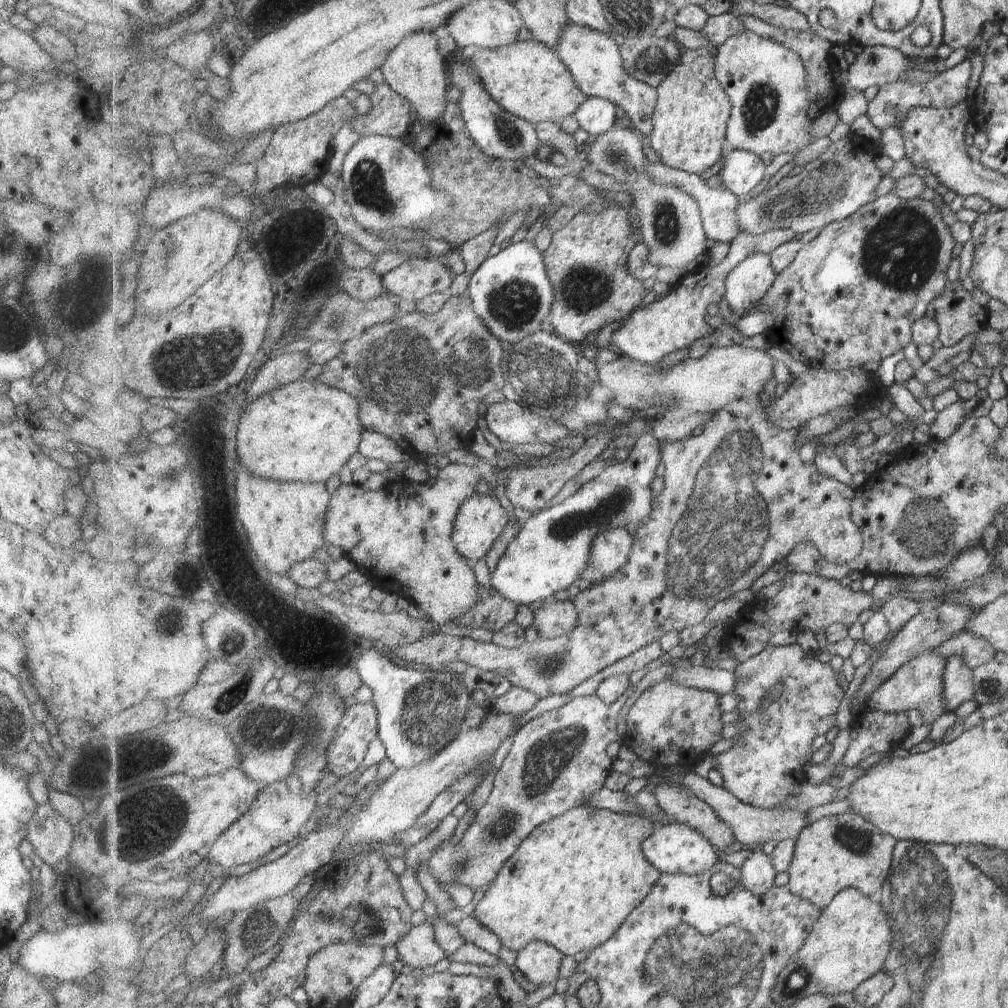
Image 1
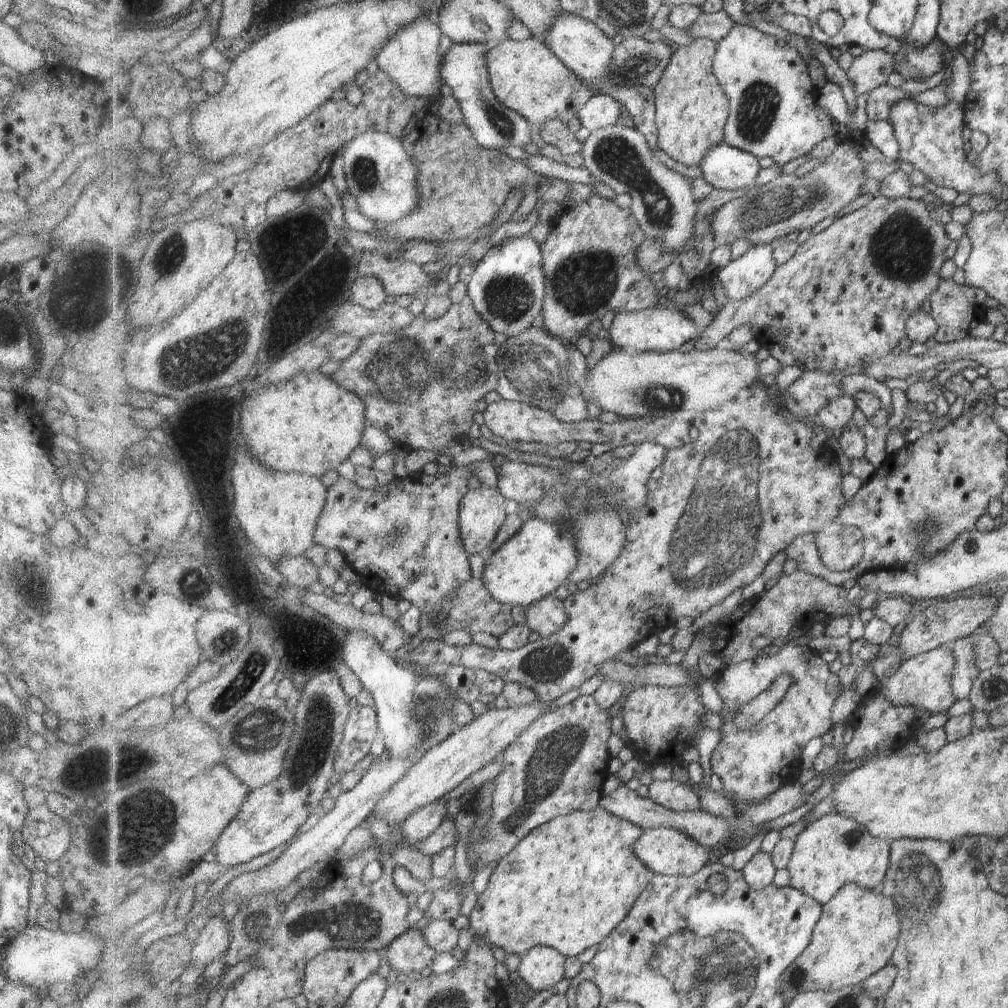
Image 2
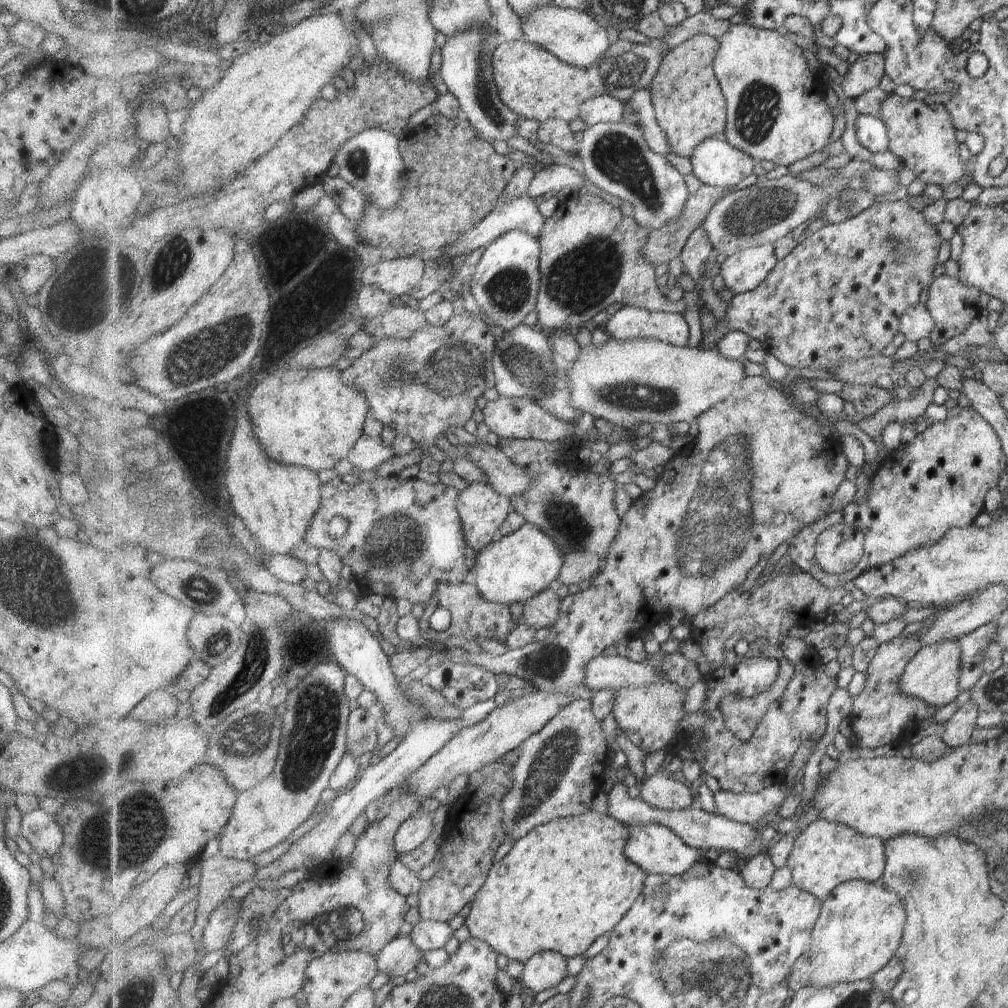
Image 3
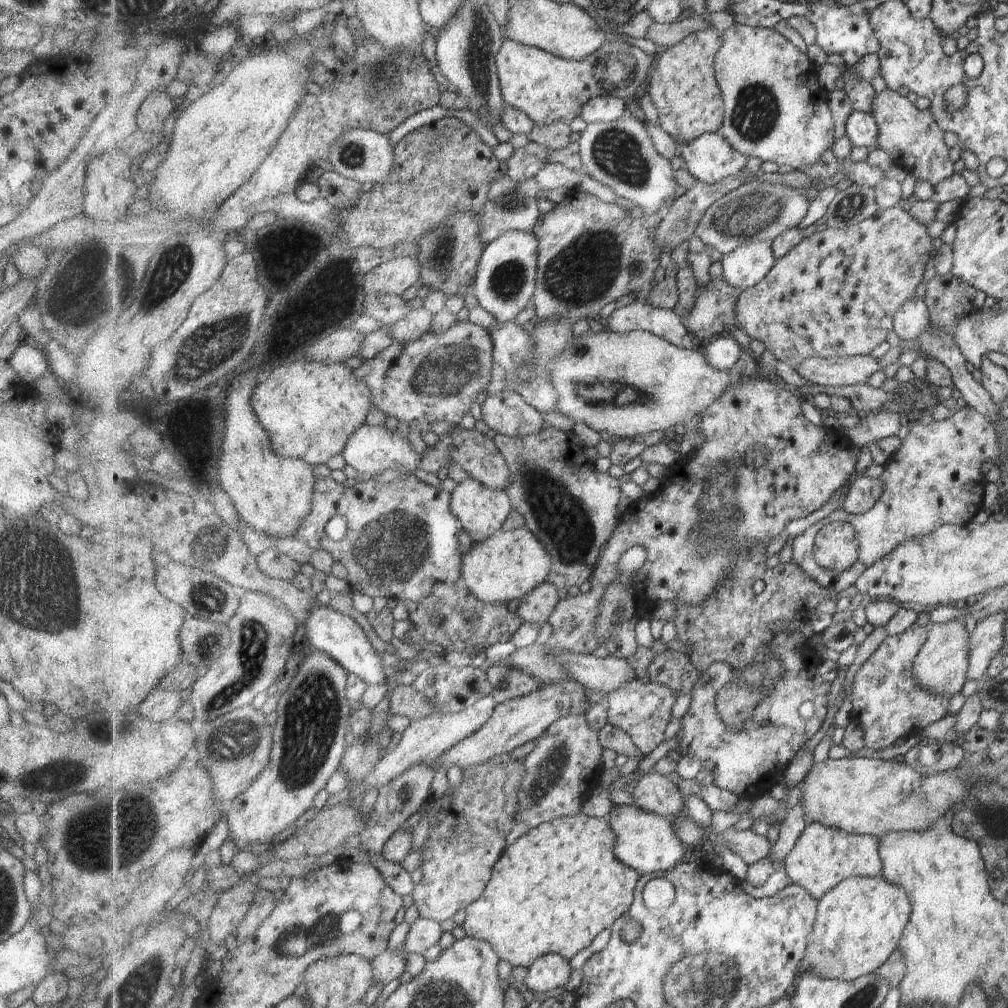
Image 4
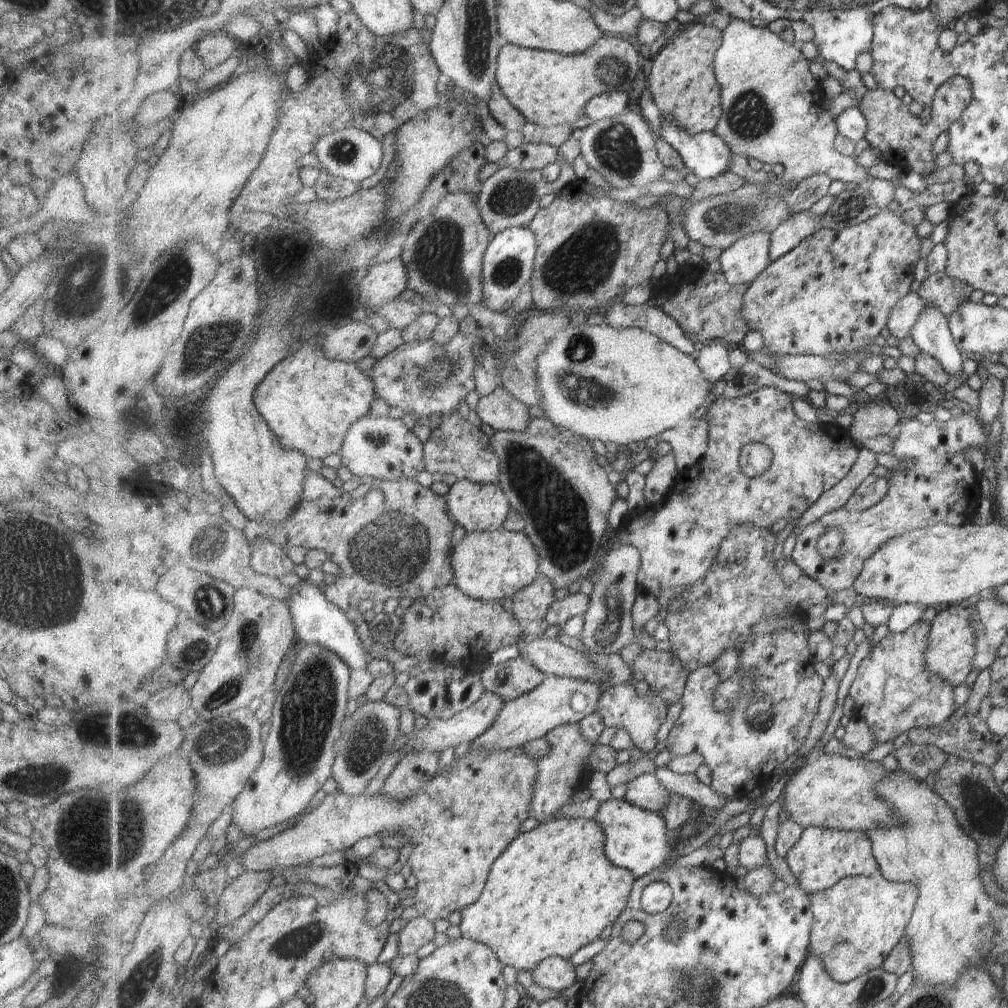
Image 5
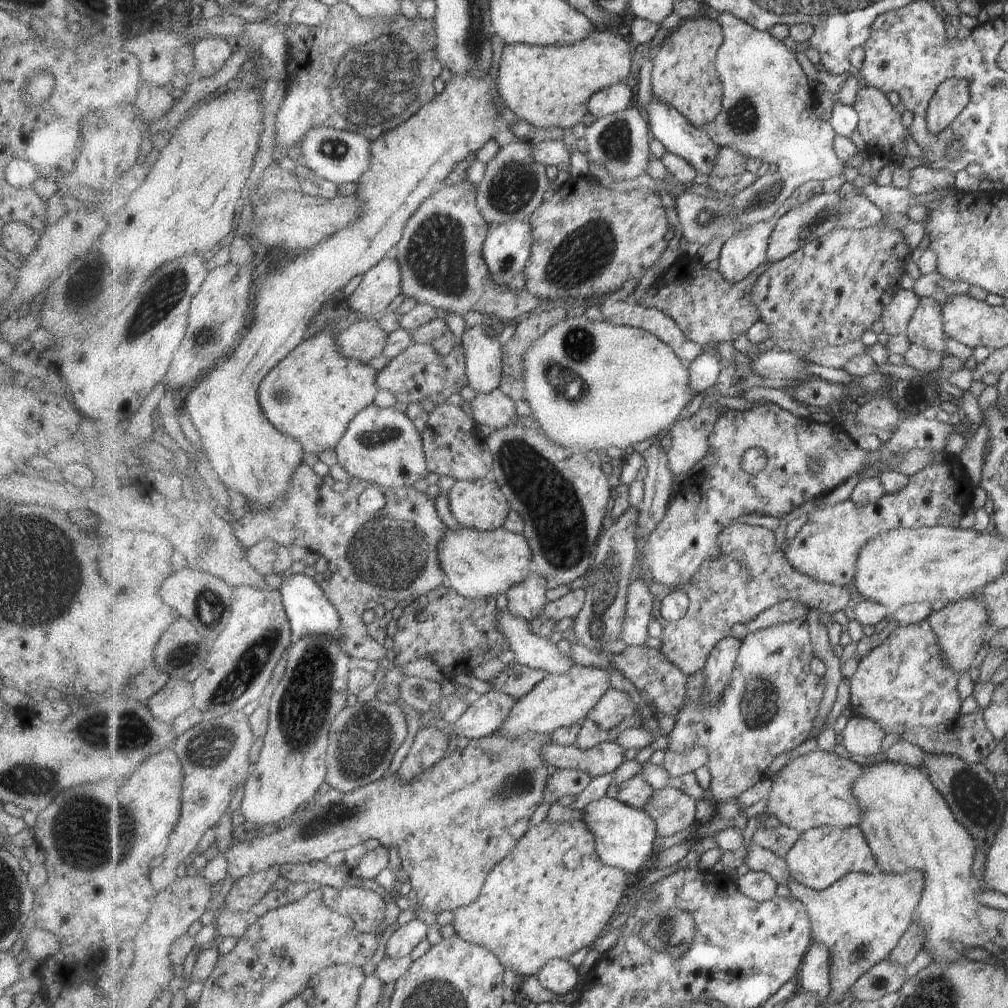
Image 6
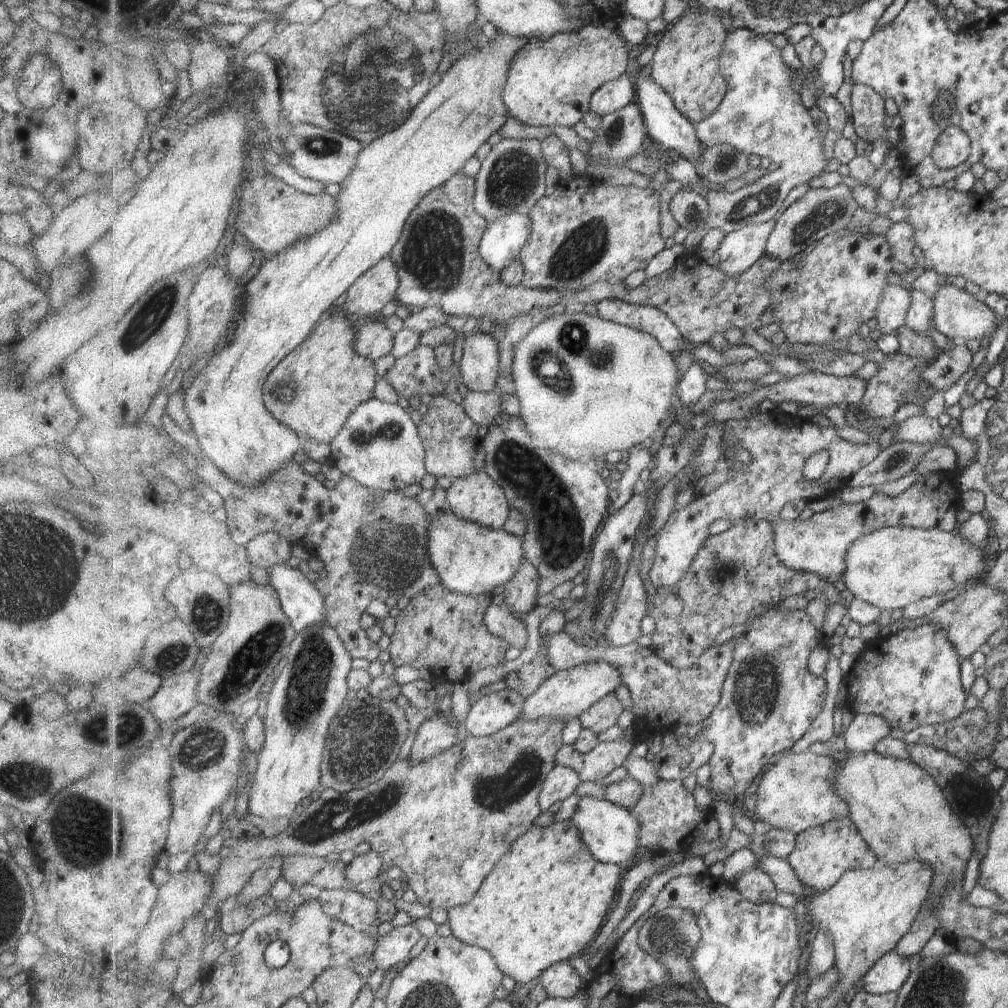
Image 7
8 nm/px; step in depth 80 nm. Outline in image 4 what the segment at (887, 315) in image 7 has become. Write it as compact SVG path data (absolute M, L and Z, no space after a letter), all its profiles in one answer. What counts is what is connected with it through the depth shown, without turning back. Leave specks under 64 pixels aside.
M913 297L901 304L894 318L894 332L901 340L913 340L929 323L925 303Z

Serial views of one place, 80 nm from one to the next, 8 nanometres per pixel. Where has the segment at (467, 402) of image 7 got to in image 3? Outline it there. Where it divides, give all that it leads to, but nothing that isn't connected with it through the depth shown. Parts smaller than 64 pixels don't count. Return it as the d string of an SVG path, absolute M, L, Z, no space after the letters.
M500 395L497 400L487 401L482 411L484 423L498 437L506 439L537 439L549 442L560 442L564 438L576 437L576 422L565 422L528 397L505 397Z

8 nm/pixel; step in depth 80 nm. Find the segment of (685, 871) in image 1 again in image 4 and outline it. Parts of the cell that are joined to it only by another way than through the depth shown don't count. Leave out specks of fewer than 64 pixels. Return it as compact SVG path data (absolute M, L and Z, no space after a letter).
M633 804L614 805L605 819L616 837L615 856L623 864L634 868L641 877L659 871L667 872L679 863L692 859L671 820L663 815L640 809Z

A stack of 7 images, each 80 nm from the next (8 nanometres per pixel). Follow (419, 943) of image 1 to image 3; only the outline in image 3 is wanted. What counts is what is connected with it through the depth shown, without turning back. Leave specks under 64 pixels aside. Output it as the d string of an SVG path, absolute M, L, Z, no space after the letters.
M410 936L397 937L375 956L378 960L378 970L389 979L405 976L415 970L417 962L424 962L424 952L417 948Z

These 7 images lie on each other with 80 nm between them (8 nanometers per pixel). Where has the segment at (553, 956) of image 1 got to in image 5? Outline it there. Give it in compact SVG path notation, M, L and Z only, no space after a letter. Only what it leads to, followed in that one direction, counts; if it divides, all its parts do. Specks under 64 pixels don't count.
M549 957L546 958L534 970L537 986L541 986L549 992L558 992L567 990L569 986L575 984L575 964L571 960L563 957Z

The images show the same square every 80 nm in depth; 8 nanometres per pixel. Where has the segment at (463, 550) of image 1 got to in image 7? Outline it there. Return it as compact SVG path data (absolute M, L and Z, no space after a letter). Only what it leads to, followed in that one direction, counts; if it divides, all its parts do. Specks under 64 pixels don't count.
M484 471L457 479L446 492L448 509L463 519L491 529L504 529L512 510L503 488L500 488Z

